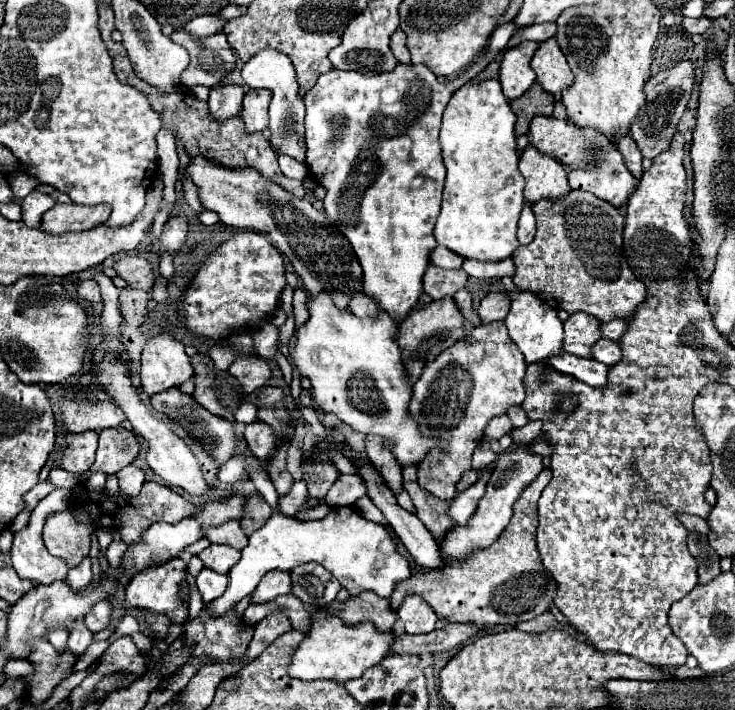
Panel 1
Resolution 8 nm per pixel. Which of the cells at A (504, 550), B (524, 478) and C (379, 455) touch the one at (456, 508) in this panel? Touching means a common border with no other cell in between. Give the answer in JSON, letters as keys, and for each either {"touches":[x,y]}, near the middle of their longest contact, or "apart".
{"A":"apart","B":{"touches":[478,502]},"C":"apart"}

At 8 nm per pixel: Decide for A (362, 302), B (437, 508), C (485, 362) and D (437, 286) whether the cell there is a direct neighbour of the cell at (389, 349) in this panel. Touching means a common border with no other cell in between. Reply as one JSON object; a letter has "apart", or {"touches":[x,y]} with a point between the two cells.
{"A":{"touches":[362,317]},"B":{"touches":[409,466]},"C":{"touches":[421,432]},"D":"apart"}

